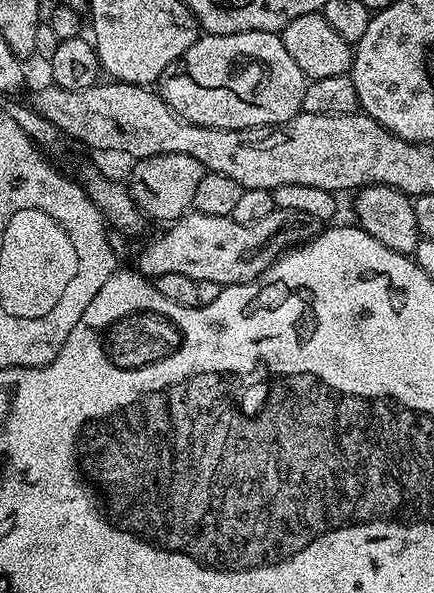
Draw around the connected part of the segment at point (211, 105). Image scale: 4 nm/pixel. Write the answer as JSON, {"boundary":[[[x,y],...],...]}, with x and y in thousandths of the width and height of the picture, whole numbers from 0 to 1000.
{"boundary":[[[643,56],[465,57],[378,118],[369,160],[435,209],[525,219],[629,216],[696,187],[707,140],[691,111],[654,84]]]}

